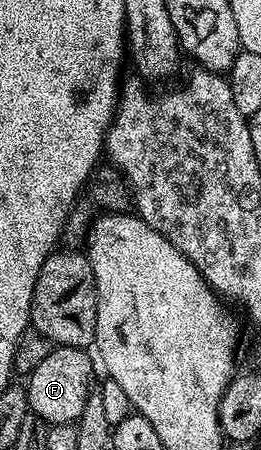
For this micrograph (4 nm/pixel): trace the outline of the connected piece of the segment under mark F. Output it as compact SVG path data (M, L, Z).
M52 347L30 375L26 377L27 401L34 415L41 417L49 426L52 424L75 424L85 410L91 384L91 360L81 348Z

